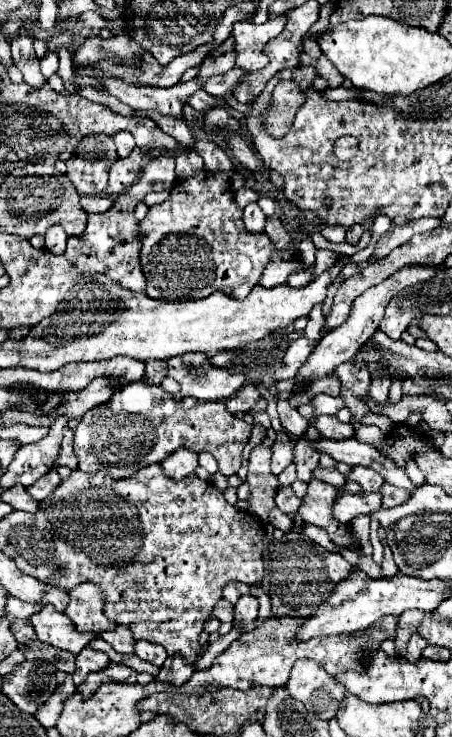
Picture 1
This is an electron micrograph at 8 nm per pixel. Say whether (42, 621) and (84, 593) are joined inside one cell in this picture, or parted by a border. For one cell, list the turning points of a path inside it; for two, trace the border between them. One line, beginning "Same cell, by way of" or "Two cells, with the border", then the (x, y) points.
Two cells, with the border (65, 613), (73, 621), (73, 624), (76, 626), (76, 629), (78, 631), (81, 631), (82, 633), (94, 634), (94, 637)

